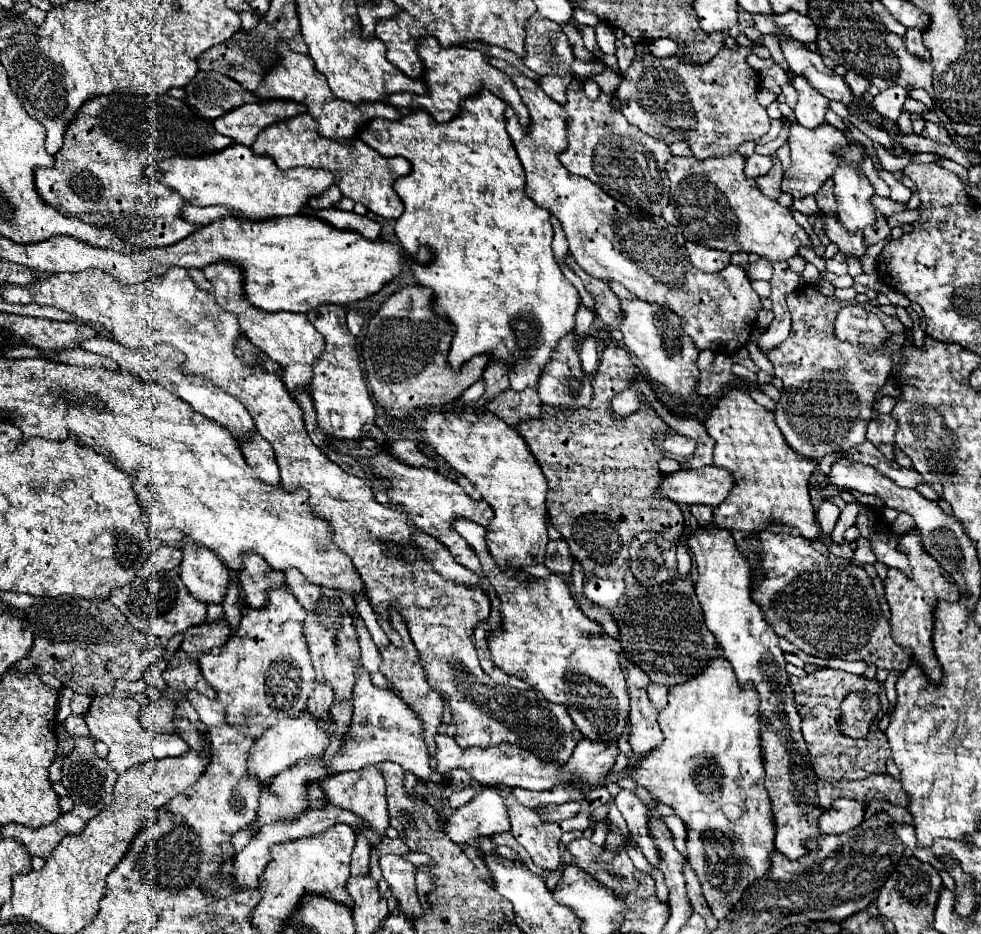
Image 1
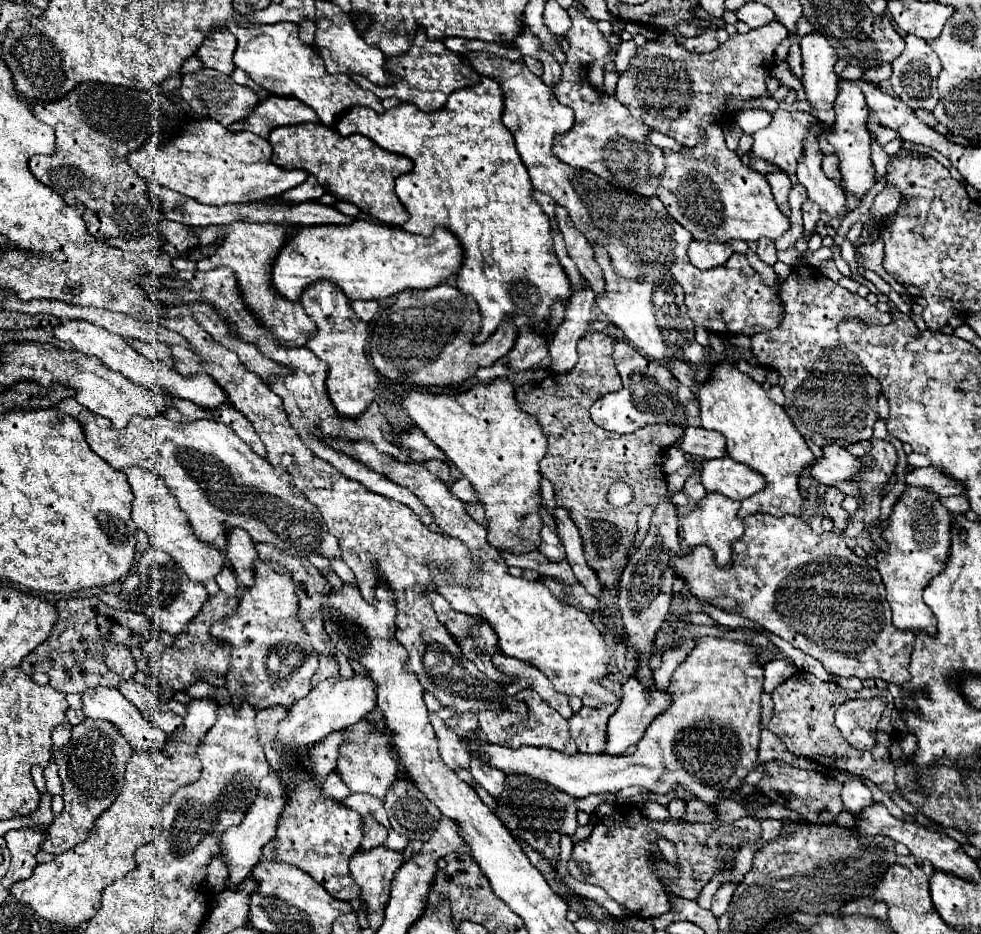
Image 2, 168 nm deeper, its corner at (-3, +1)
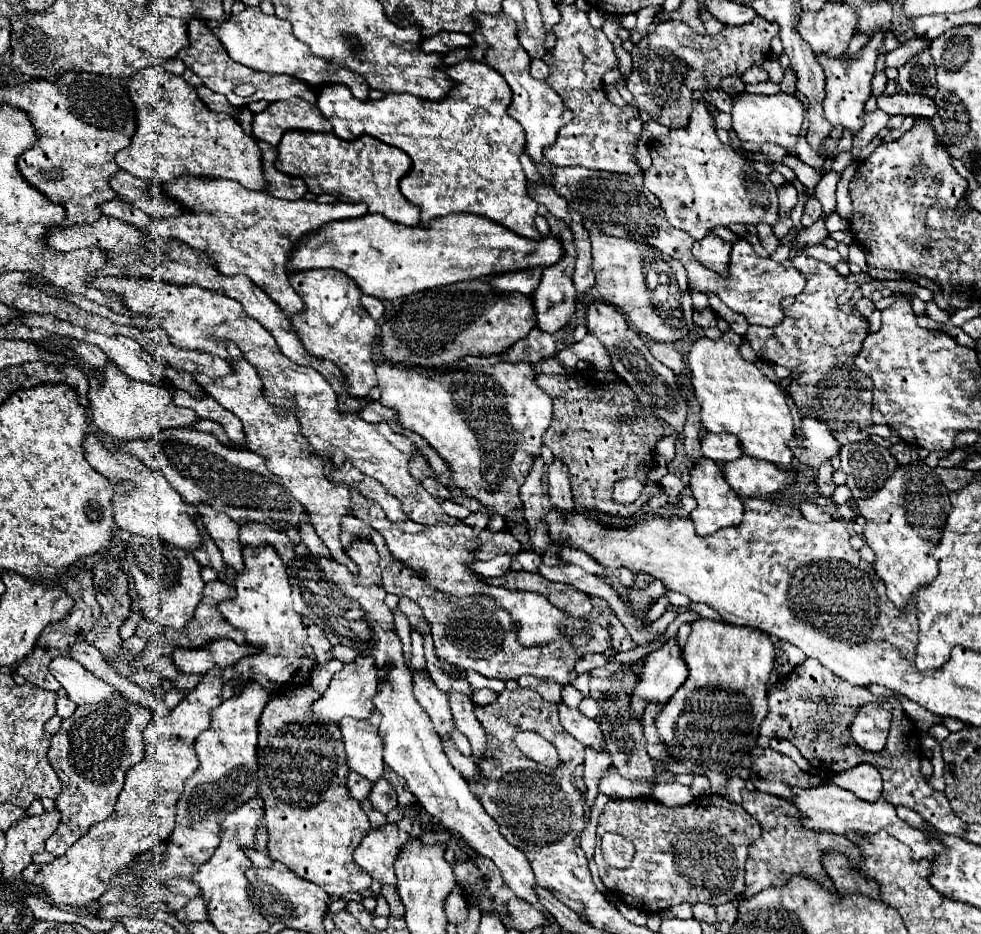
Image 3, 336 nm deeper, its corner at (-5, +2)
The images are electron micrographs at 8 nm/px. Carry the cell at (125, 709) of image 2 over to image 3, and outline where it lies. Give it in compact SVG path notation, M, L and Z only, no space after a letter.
M56 657L50 663L52 675L60 681L60 685L66 689L68 697L76 705L90 705L90 703L104 703L116 695L120 695L116 689L112 689L102 679L96 679L90 671L84 671L80 663L68 657Z

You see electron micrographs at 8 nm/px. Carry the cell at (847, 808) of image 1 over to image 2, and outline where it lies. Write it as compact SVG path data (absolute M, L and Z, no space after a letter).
M850 778L842 786L844 786L842 788L842 802L844 802L846 810L860 812L862 808L866 808L874 802L872 794L870 794L868 786L862 782L862 778Z

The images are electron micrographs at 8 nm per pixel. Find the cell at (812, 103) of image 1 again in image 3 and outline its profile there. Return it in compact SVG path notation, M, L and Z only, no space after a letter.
M826 3L818 13L800 13L798 33L816 55L842 57L856 27L856 11L848 5Z

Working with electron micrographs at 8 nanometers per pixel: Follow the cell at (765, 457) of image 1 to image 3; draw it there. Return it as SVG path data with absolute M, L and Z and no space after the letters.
M726 331L720 339L698 339L688 353L690 381L702 407L702 425L712 433L726 431L736 435L740 439L742 453L748 457L788 467L794 459L788 449L788 443L794 437L794 423L784 399L786 393L766 379L754 363L746 363L738 355L740 343L740 335Z

